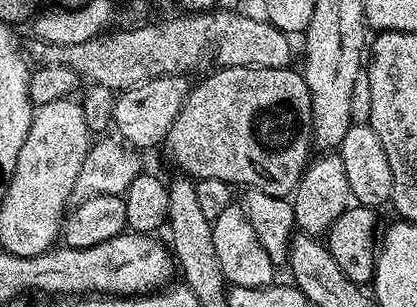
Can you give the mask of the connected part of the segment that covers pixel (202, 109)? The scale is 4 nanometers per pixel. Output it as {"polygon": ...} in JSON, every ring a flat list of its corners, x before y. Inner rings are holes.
{"polygon":[[225,66,211,72,204,82,196,86,194,83,190,87,181,112,177,112,177,120,173,120,169,128,165,147,171,153,172,160,183,169,180,171,192,180,225,180,239,188,260,190,269,196,287,198,294,195,312,157,312,124,313,104,309,88,298,69]]}

